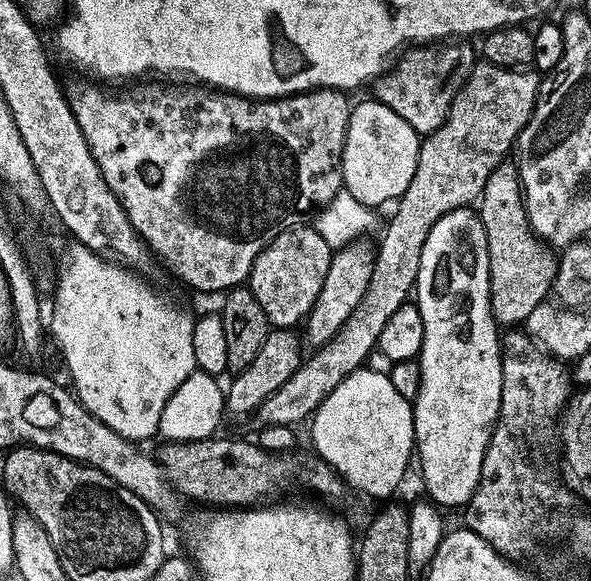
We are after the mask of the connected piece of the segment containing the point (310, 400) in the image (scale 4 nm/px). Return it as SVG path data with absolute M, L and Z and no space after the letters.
M487 63L477 64L472 70L472 78L464 84L455 103L452 104L450 115L446 123L437 133L425 136L420 146L420 158L418 159L418 171L414 175L414 183L406 191L406 195L398 202L400 210L396 218L388 225L388 234L384 242L378 245L375 254L373 277L370 279L369 290L350 317L342 327L335 341L319 351L313 352L313 357L303 362L300 369L284 387L274 394L268 401L255 412L250 427L257 433L271 427L296 427L299 421L307 422L313 416L324 400L351 374L369 364L368 356L377 352L382 331L386 331L386 323L390 323L394 311L398 311L403 305L409 304L416 288L418 271L422 259L422 247L426 245L426 239L434 223L446 215L450 215L459 209L475 206L483 198L486 191L486 183L490 183L490 175L498 171L500 165L509 160L508 152L517 148L524 128L532 121L536 110L536 100L542 92L542 81L535 72L524 69L499 69L497 65Z

